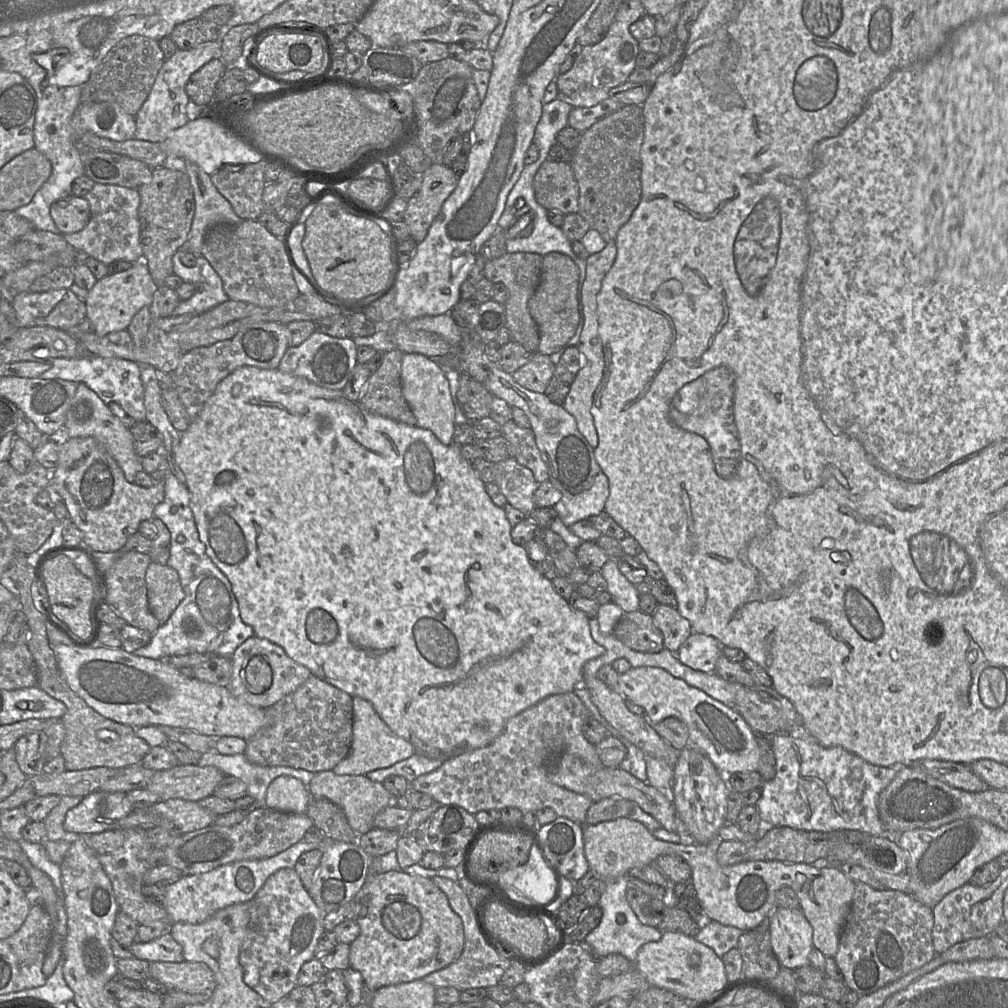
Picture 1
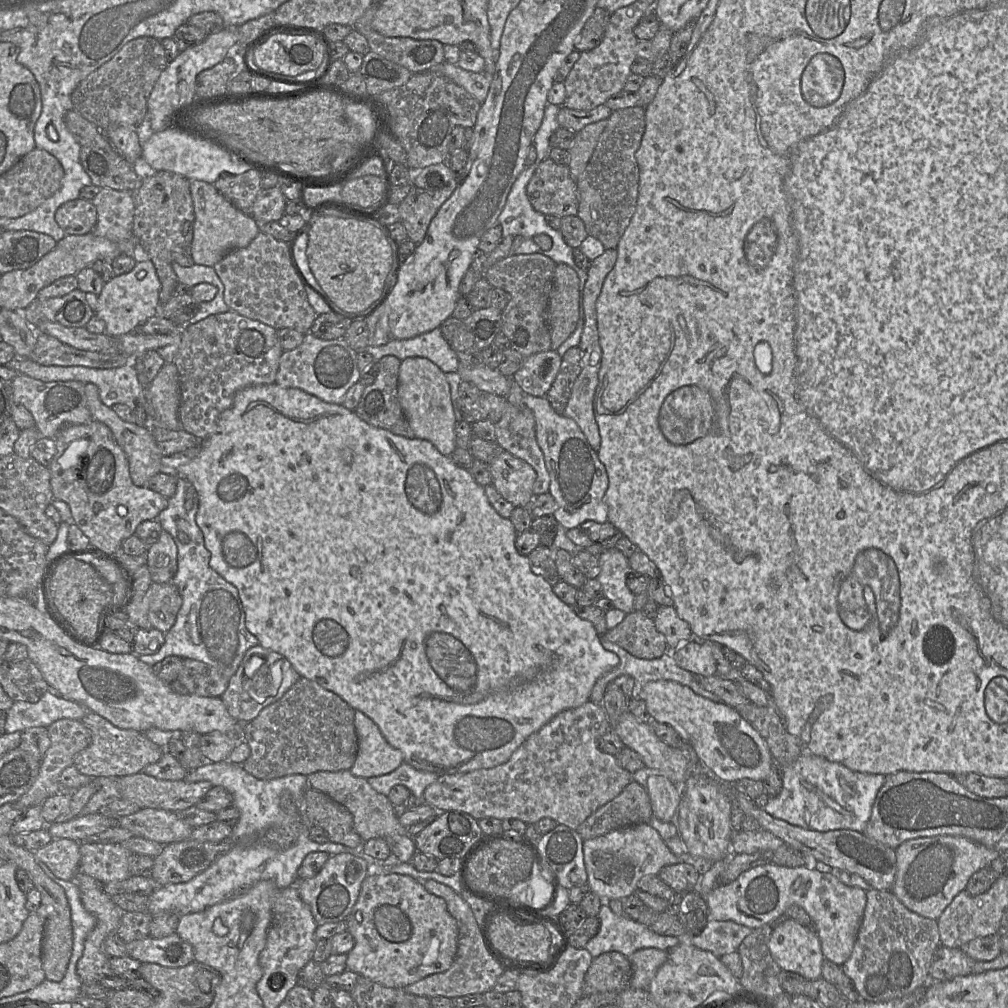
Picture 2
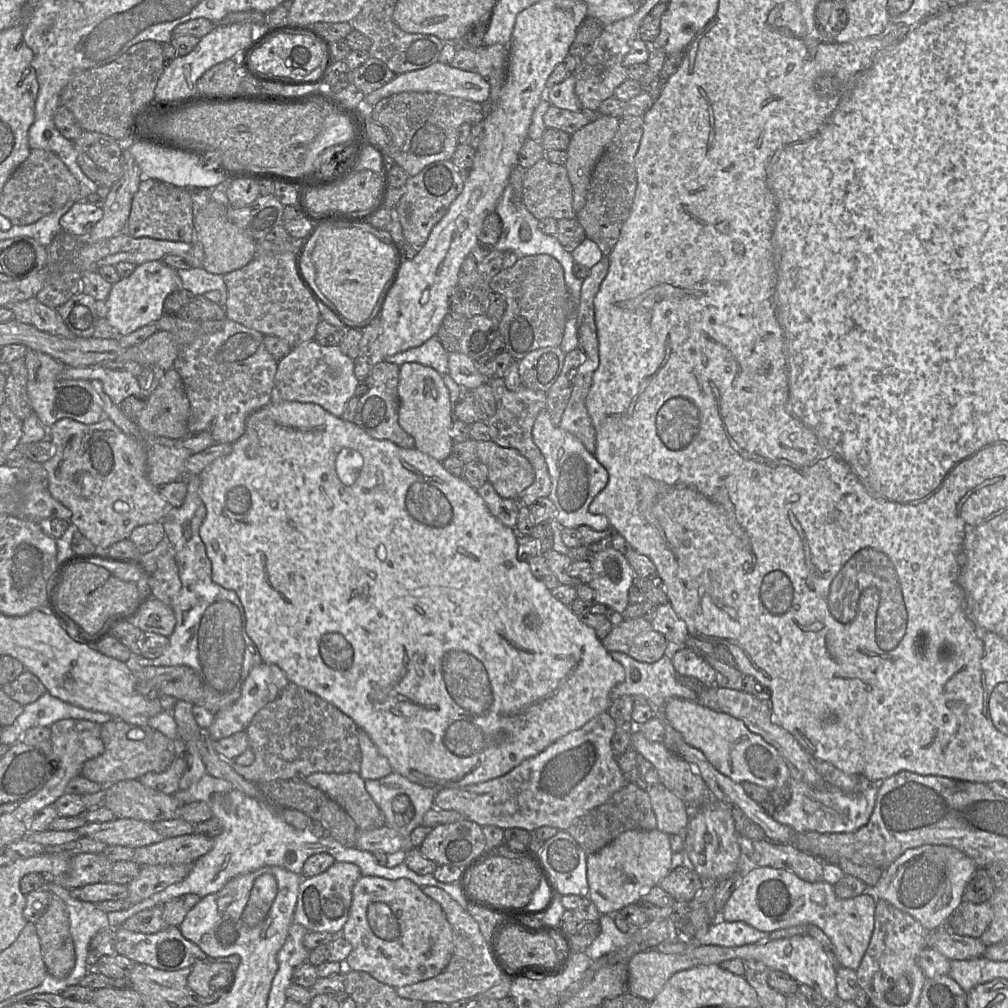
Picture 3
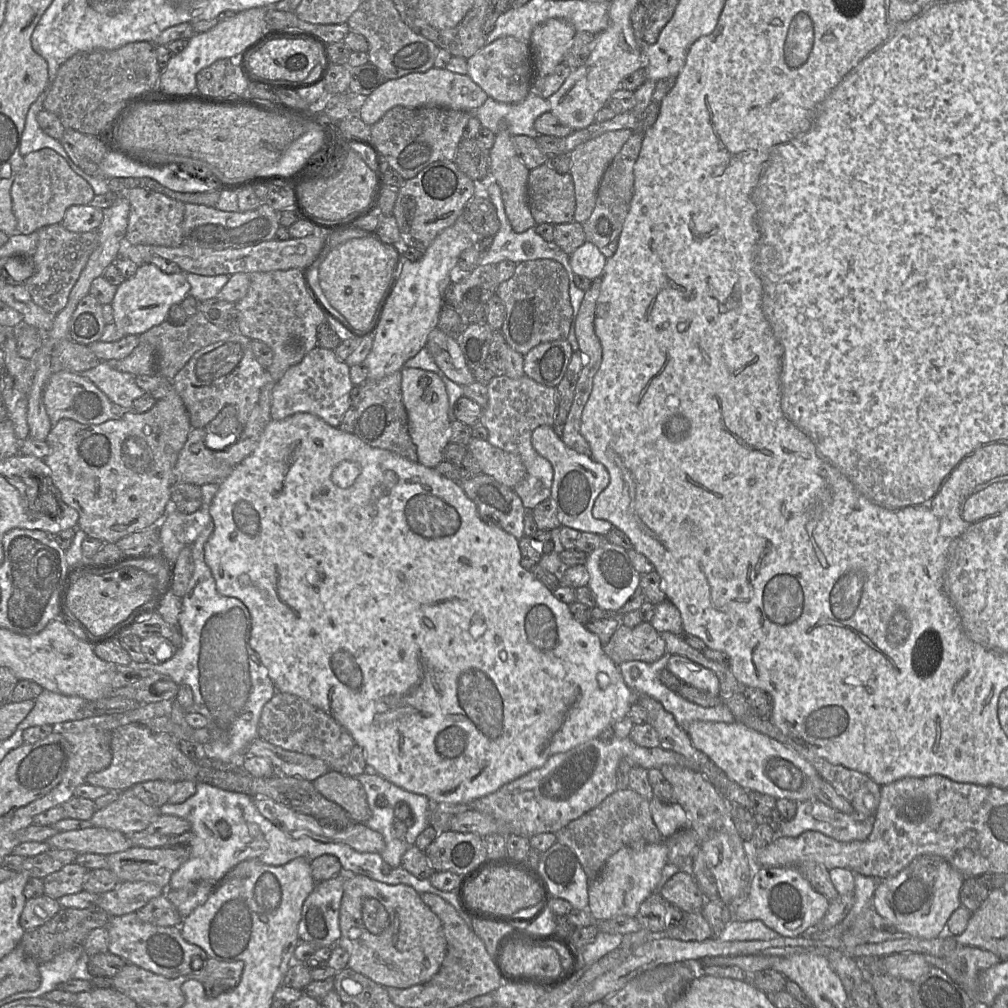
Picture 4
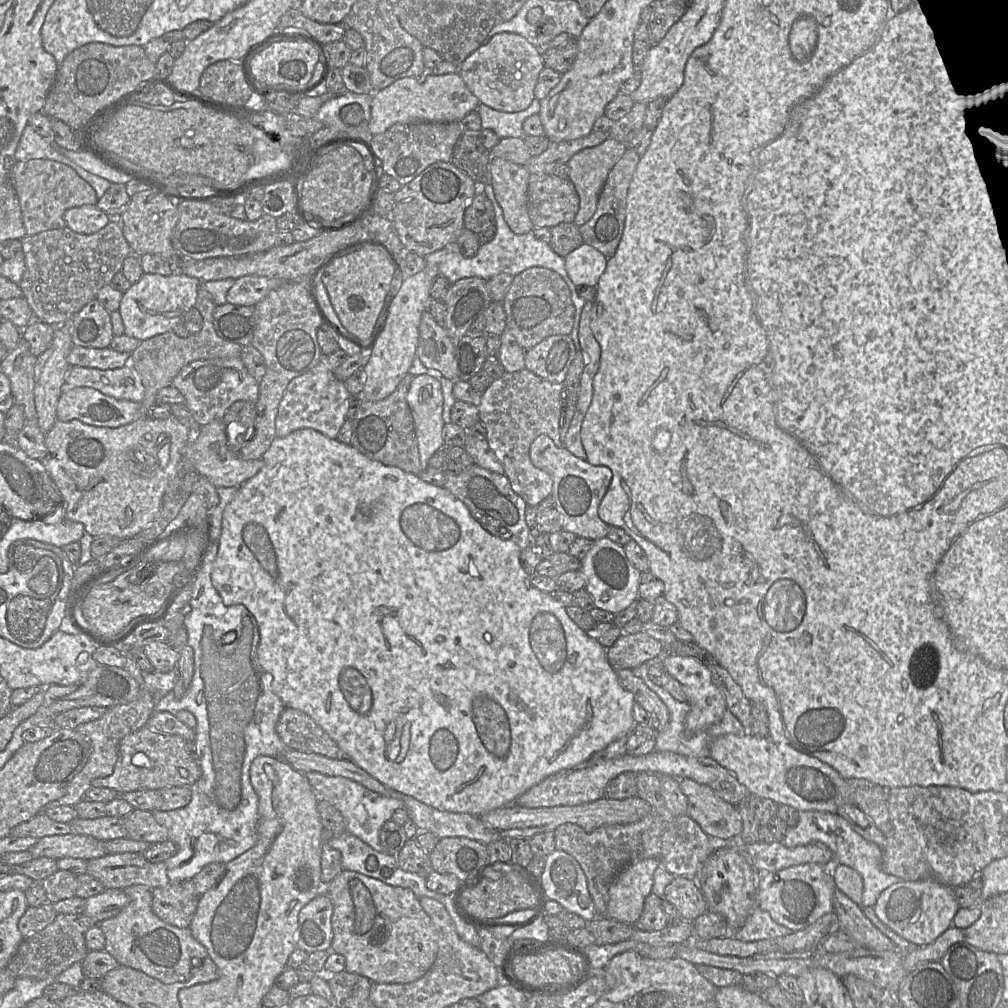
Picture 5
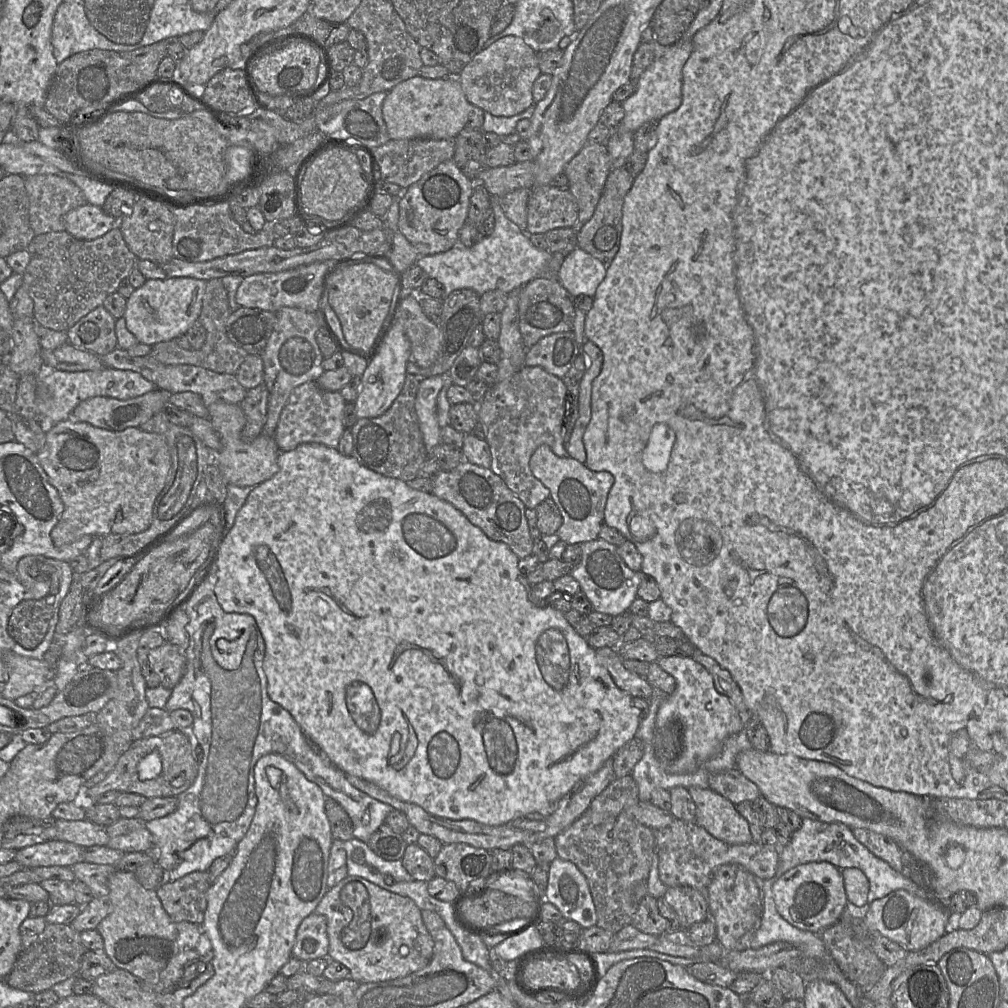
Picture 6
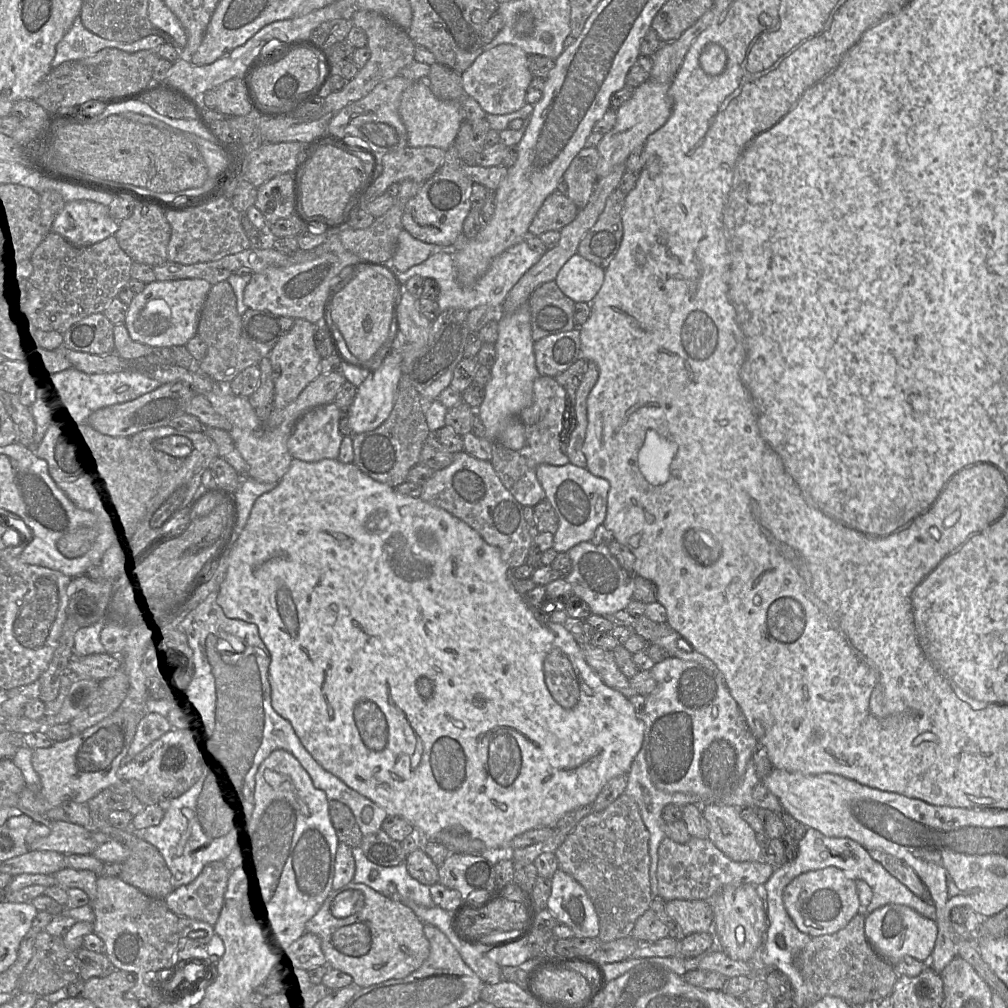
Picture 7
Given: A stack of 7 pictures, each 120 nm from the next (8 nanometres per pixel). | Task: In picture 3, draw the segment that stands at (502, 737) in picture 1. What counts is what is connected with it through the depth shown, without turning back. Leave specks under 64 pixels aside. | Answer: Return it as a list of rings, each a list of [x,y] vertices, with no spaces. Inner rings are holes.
[[[608,711],[559,738],[538,755],[507,774],[486,782],[436,791],[434,806],[454,810],[481,827],[521,828],[535,832],[543,826],[567,830],[571,823],[604,804],[627,784],[612,749],[616,723]]]

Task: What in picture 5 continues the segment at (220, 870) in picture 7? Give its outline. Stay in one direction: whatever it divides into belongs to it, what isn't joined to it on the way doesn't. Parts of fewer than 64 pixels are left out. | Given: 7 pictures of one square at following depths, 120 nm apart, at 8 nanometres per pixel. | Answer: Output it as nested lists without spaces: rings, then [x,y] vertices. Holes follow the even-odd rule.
[[[190,880],[151,889],[152,911],[162,921],[188,928],[197,910],[200,896]]]

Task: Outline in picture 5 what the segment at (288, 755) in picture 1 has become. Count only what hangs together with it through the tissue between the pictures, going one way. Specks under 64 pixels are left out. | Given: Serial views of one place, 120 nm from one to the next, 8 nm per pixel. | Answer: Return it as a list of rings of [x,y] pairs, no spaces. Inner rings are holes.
[[[285,707],[276,725],[281,740],[291,749],[343,760],[347,756],[337,743],[306,713]]]

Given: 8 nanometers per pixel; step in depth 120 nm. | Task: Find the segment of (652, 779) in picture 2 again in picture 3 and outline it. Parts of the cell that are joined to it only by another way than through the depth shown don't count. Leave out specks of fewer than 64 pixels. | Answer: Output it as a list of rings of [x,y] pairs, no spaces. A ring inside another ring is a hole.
[[[661,783],[648,786],[647,793],[657,829],[667,835],[682,834],[691,815],[687,805]]]

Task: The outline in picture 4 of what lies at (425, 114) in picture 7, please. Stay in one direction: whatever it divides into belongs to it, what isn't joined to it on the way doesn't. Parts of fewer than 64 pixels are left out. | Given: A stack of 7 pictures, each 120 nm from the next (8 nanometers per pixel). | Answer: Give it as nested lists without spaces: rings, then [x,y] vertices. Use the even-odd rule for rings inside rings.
[[[432,67],[426,72],[410,73],[398,79],[387,80],[377,87],[362,105],[358,115],[372,126],[391,108],[442,107],[453,110],[474,112],[488,98],[486,92],[468,74],[462,75],[445,68]]]

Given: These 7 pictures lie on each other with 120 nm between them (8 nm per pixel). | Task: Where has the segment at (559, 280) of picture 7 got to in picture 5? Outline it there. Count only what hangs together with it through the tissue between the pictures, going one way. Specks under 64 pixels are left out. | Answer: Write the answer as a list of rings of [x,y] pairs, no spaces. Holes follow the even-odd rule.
[[[584,243],[565,258],[567,274],[575,286],[596,287],[606,266],[606,257]]]

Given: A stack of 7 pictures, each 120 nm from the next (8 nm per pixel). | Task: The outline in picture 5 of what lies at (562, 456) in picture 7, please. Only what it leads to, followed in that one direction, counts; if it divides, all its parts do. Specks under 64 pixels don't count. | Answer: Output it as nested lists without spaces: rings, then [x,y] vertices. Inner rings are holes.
[[[526,368],[517,372],[505,372],[504,375],[493,380],[482,394],[481,402],[477,406],[479,419],[487,431],[487,442],[498,461],[504,468],[504,475],[508,478],[511,488],[528,506],[537,507],[552,493],[553,481],[551,476],[533,465],[530,460],[530,446],[536,437],[548,435],[557,446],[563,446],[560,439],[560,420],[563,406],[563,383],[556,384],[540,378]]]

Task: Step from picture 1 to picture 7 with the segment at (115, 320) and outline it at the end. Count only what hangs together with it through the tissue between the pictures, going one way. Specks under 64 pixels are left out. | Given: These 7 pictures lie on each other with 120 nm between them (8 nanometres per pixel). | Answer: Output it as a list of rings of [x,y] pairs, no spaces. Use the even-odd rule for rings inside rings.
[[[203,279],[156,280],[146,284],[128,305],[124,324],[130,337],[153,349],[186,345],[197,334],[200,314],[211,286]]]

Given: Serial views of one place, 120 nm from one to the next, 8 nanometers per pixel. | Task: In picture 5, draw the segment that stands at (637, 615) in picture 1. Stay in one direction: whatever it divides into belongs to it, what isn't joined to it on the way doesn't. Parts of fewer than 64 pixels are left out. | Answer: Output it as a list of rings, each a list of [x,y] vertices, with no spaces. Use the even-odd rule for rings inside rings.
[[[645,632],[621,634],[615,643],[606,649],[606,657],[614,669],[634,669],[657,656],[663,656],[664,645]]]

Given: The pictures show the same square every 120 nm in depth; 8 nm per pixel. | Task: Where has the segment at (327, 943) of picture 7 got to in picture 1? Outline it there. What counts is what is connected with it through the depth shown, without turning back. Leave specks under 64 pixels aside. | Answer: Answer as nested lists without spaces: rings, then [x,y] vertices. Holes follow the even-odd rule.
[[[395,870],[370,875],[354,899],[360,903],[356,920],[360,934],[350,944],[350,967],[361,973],[368,993],[384,986],[423,979],[460,958],[464,948],[462,920],[451,909],[445,893],[430,878]]]

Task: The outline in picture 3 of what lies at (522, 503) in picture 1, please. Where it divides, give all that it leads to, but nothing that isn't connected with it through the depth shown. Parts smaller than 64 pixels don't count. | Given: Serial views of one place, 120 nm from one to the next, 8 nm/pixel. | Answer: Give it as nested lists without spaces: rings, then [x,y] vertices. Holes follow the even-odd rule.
[[[492,440],[477,441],[477,459],[486,469],[488,482],[503,498],[518,501],[522,492],[535,480],[534,469],[526,457],[516,449],[501,447]]]

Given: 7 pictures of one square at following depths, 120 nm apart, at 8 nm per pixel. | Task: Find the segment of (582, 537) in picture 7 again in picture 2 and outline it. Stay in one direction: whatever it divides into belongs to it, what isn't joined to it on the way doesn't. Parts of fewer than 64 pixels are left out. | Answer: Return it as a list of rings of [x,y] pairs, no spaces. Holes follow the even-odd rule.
[[[524,395],[523,403],[534,414],[536,439],[541,448],[550,476],[549,493],[558,504],[553,517],[566,530],[577,528],[586,521],[608,521],[608,506],[604,496],[609,480],[604,465],[577,423],[560,415],[546,397]]]

